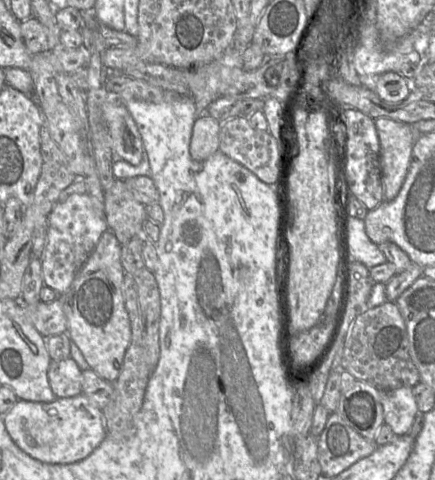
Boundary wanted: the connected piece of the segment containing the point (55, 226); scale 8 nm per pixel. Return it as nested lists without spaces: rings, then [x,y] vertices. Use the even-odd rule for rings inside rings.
[[[87,193],[72,194],[65,201],[58,201],[48,216],[47,242],[41,257],[44,286],[60,295],[65,294],[107,230],[109,229],[105,217],[96,213],[92,199]]]

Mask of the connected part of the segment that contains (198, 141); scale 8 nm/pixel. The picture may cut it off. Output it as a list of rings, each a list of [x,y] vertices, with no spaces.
[[[204,114],[197,117],[192,129],[189,145],[190,156],[195,161],[204,161],[219,150],[221,123]]]

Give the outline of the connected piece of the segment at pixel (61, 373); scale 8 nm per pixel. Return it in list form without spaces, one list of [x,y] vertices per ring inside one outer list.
[[[71,357],[51,360],[48,380],[56,398],[71,398],[82,394],[82,371]]]

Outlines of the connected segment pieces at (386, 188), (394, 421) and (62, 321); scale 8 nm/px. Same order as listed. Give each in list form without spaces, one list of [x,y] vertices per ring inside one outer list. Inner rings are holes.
[[[377,118],[374,122],[380,143],[384,201],[390,202],[406,178],[416,135],[412,124],[389,118]]]
[[[401,387],[382,392],[384,423],[391,427],[397,436],[409,434],[418,406],[410,387]]]
[[[61,299],[51,303],[40,300],[34,304],[20,301],[20,304],[27,318],[44,338],[67,332],[67,319]]]

